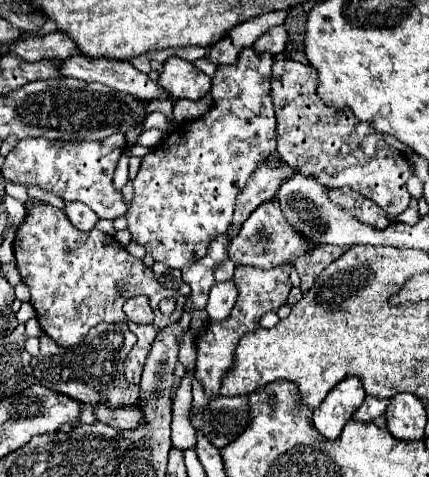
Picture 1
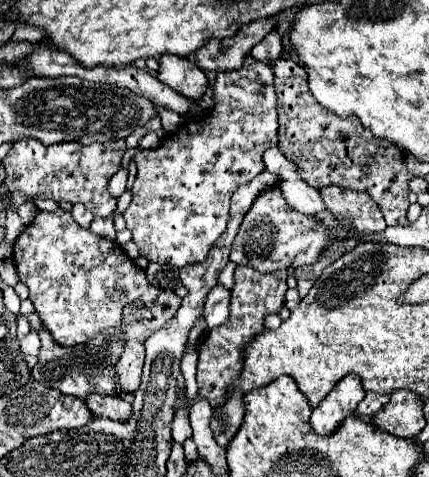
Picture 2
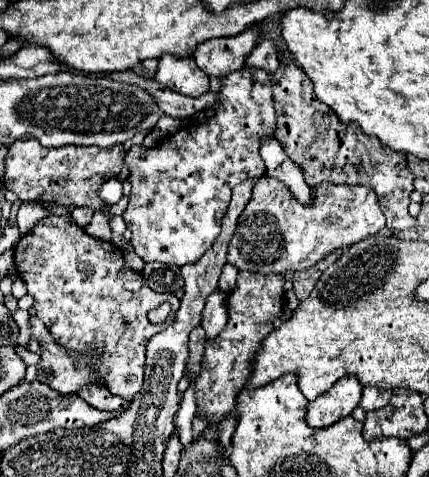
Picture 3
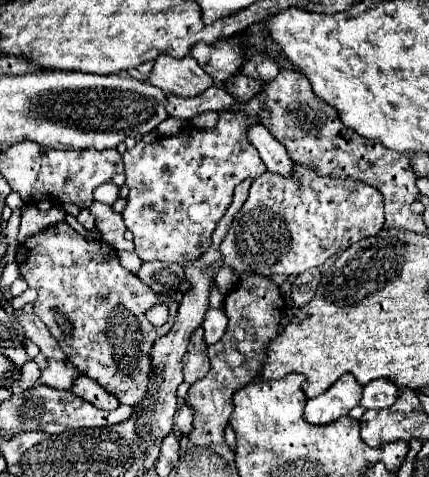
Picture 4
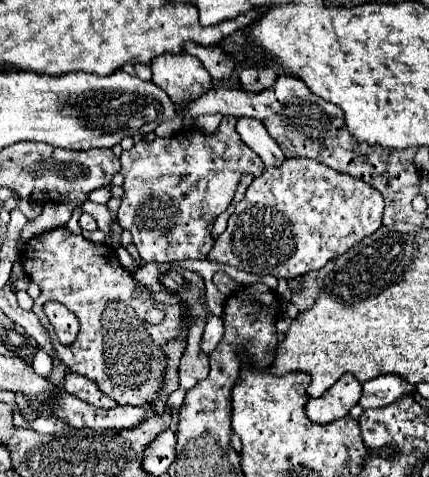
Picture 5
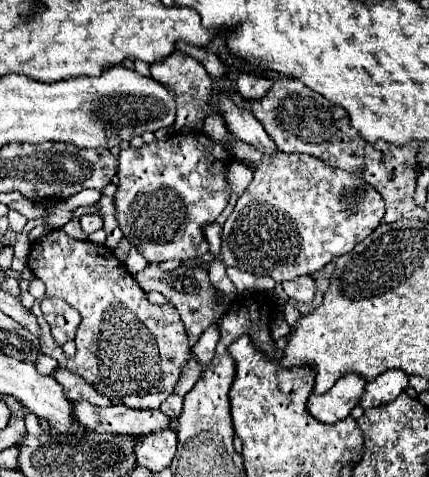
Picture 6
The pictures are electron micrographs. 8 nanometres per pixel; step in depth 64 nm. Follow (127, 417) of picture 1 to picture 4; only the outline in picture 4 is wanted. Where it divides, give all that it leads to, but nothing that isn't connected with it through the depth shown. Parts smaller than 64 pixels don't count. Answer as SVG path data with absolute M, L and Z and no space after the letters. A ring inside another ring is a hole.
M88 378L88 382L76 382L72 386L72 392L80 398L84 398L86 402L94 404L96 408L102 408L102 410L114 410L120 406L120 402L116 400L116 396L108 394L100 384L96 384L96 380Z

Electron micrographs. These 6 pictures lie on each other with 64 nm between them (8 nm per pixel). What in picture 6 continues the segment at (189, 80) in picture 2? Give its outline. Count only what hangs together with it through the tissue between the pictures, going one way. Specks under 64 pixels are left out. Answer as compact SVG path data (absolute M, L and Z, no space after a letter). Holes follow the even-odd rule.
M172 52L160 62L154 62L150 66L152 78L164 86L168 86L174 94L178 114L176 114L176 132L200 132L202 122L208 114L208 98L212 96L212 78L204 70L204 66L198 60L192 60L192 56L184 56L182 52Z

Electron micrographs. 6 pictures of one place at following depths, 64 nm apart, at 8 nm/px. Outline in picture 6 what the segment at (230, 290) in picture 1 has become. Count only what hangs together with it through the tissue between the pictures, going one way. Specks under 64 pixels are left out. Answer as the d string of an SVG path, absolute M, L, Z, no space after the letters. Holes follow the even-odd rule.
M212 324L212 328L206 328L204 334L200 336L200 340L196 342L196 346L192 348L196 360L202 362L204 366L212 360L212 356L214 356L214 348L216 348L216 344L218 344L218 338L220 338L218 324Z

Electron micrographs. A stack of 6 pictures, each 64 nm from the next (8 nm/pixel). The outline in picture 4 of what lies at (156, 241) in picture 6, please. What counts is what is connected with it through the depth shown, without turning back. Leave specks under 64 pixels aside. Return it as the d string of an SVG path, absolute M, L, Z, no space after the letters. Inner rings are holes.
M234 108L218 114L218 124L212 130L184 128L176 136L160 138L154 144L138 142L132 150L124 152L126 186L130 188L130 194L122 218L126 228L134 234L134 252L142 258L142 262L160 260L184 264L200 258L210 248L210 236L232 202L234 186L246 178L258 178L266 172L256 148L248 144L248 132L244 132L248 124L258 124L260 116L244 116Z

